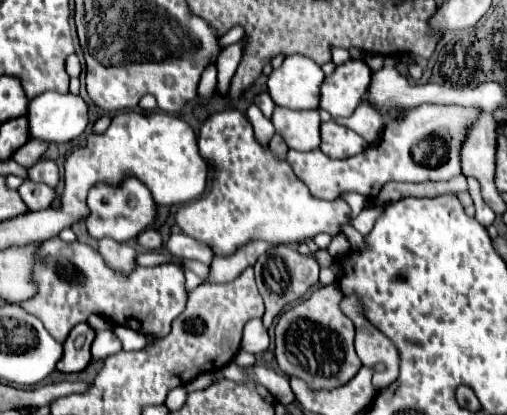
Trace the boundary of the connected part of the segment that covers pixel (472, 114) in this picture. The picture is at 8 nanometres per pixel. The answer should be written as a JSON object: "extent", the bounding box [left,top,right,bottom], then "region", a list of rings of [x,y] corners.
{"extent":[286,105,480,199],"region":[[[418,105],[408,109],[404,117],[390,121],[378,141],[368,145],[362,153],[348,159],[330,159],[320,149],[296,151],[290,149],[286,161],[294,173],[306,183],[310,193],[318,199],[336,199],[344,191],[356,191],[374,199],[388,181],[446,181],[462,173],[460,147],[468,129],[480,117],[478,107],[462,105]]]}

